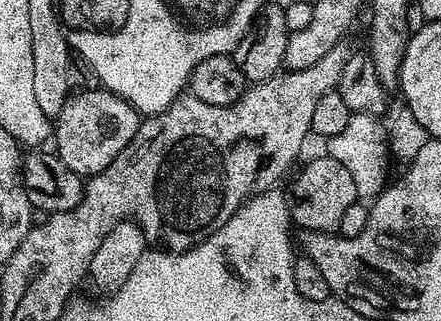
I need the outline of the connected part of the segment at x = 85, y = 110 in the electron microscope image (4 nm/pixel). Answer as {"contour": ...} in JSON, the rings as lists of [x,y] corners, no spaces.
{"contour":[[[104,88],[85,90],[68,97],[63,108],[55,117],[52,127],[52,141],[57,141],[57,157],[71,168],[71,172],[82,176],[92,176],[103,172],[135,136],[143,121],[142,115],[127,100]]]}

